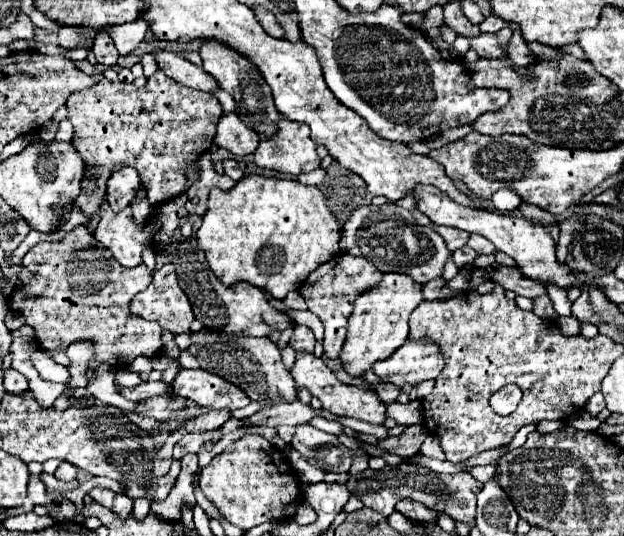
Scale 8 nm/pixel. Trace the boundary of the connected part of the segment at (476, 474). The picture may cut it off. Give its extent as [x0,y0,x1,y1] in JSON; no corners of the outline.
[469,466,495,482]

